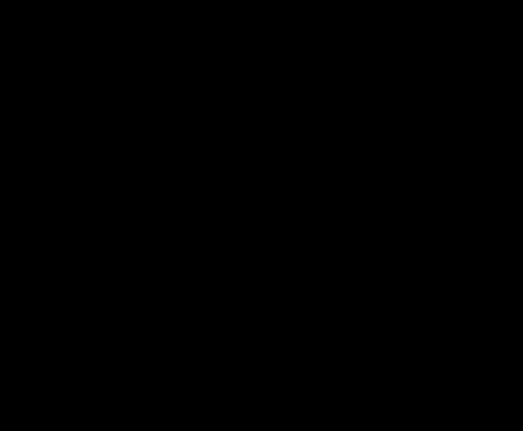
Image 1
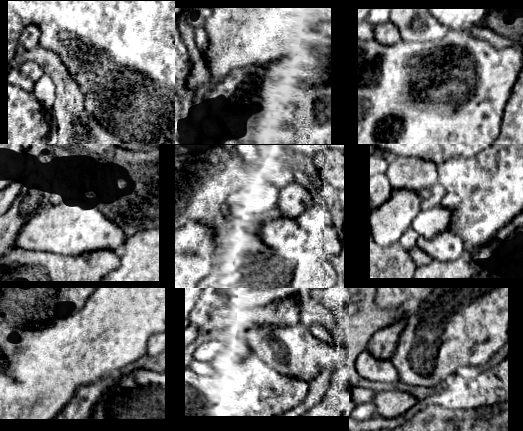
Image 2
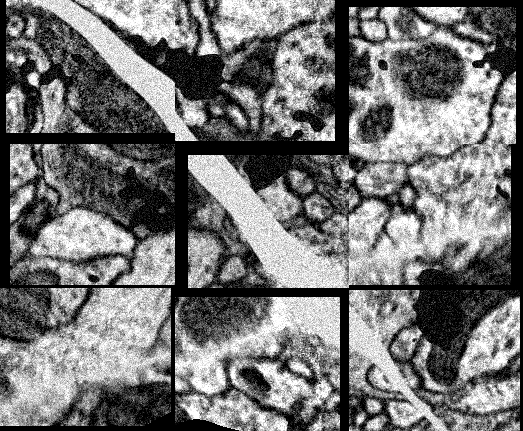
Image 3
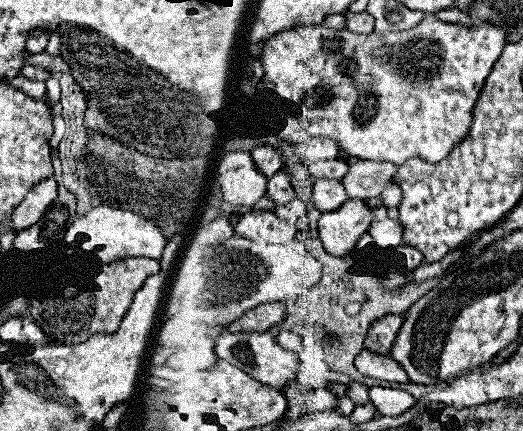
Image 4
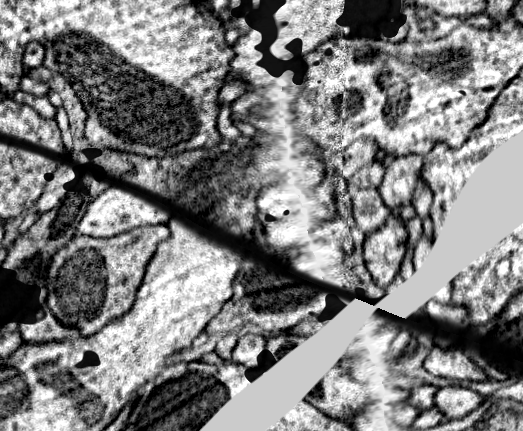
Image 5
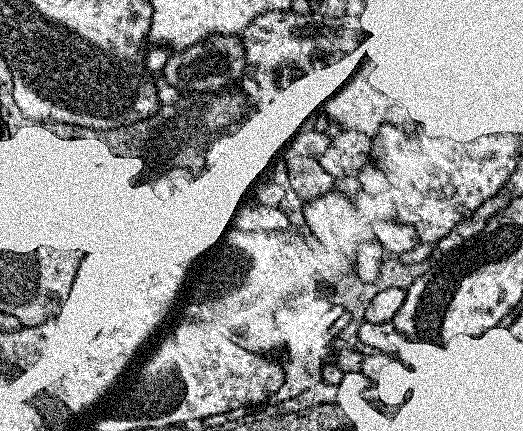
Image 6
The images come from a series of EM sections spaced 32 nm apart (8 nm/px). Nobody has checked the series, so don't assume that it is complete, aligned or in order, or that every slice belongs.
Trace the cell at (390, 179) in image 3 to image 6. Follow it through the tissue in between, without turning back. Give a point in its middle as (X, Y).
(351, 150)

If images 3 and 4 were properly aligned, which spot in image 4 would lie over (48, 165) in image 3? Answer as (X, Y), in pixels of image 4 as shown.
(64, 164)

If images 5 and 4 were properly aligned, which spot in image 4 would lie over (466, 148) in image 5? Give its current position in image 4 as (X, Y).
(447, 161)

